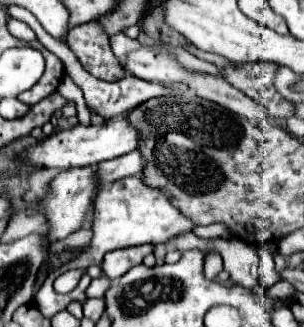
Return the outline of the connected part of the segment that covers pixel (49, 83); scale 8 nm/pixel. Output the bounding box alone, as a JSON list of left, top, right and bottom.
[19,53,65,105]

